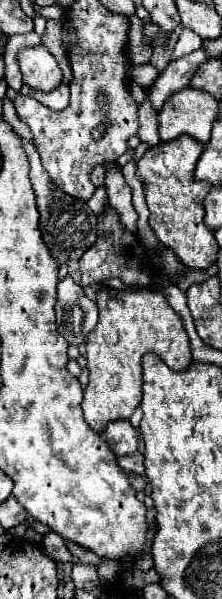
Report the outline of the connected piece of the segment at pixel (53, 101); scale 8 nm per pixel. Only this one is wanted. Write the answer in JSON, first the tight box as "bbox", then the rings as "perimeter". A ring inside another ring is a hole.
{"bbox":[21,83,69,111],"perimeter":[[[63,83],[59,89],[55,89],[55,91],[51,91],[51,93],[41,93],[41,91],[31,89],[29,85],[23,85],[23,87],[21,87],[21,95],[31,95],[31,97],[35,97],[39,103],[47,105],[49,109],[61,111],[61,109],[65,109],[67,103],[69,103],[69,85]]]}

